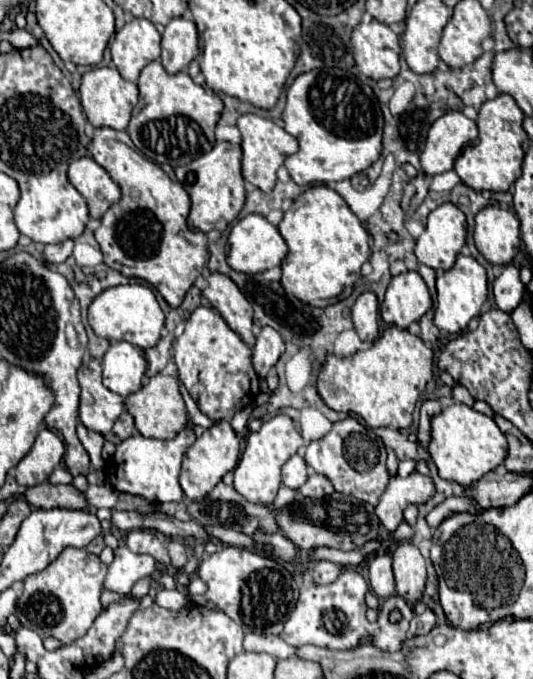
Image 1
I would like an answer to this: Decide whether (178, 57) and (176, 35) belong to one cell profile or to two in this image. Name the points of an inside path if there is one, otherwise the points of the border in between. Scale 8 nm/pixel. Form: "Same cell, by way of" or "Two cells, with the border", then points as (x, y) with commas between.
Same cell, by way of (176, 46)

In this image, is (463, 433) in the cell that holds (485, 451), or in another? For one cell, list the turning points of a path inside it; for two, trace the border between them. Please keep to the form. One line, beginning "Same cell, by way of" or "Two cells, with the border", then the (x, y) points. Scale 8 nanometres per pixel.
Same cell, by way of (482, 453)

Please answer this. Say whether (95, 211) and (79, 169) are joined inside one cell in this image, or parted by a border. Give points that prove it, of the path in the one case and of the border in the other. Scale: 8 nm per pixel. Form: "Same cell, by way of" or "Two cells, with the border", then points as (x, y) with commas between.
Same cell, by way of (92, 188)

